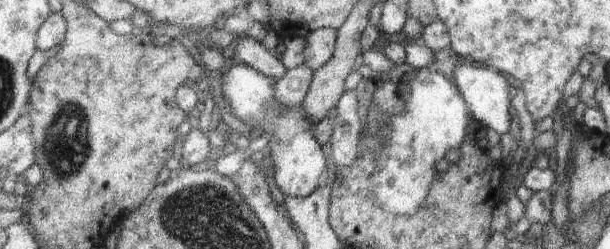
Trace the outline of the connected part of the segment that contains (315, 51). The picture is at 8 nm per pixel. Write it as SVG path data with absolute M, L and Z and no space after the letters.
M319 28L305 39L305 62L315 71L329 63L336 52L338 30Z

